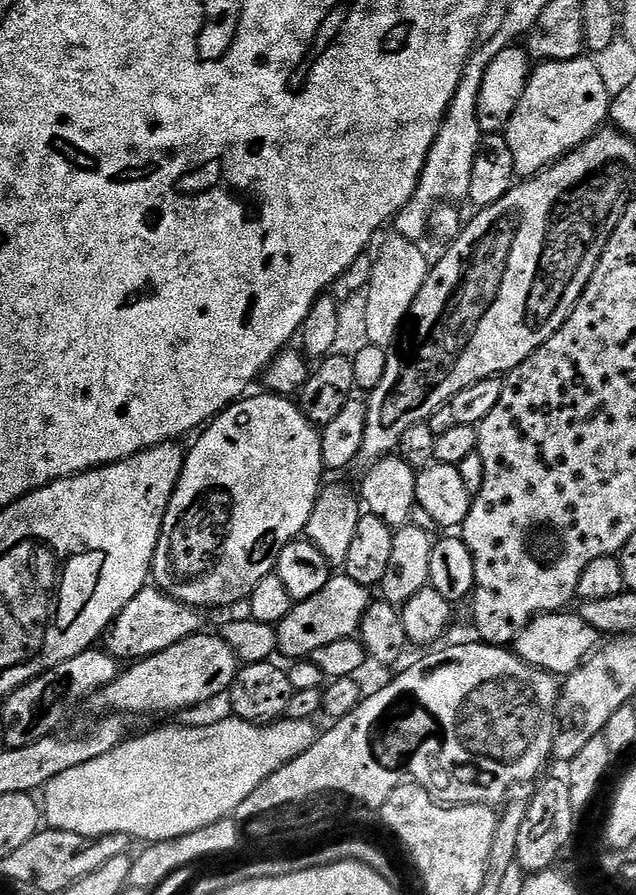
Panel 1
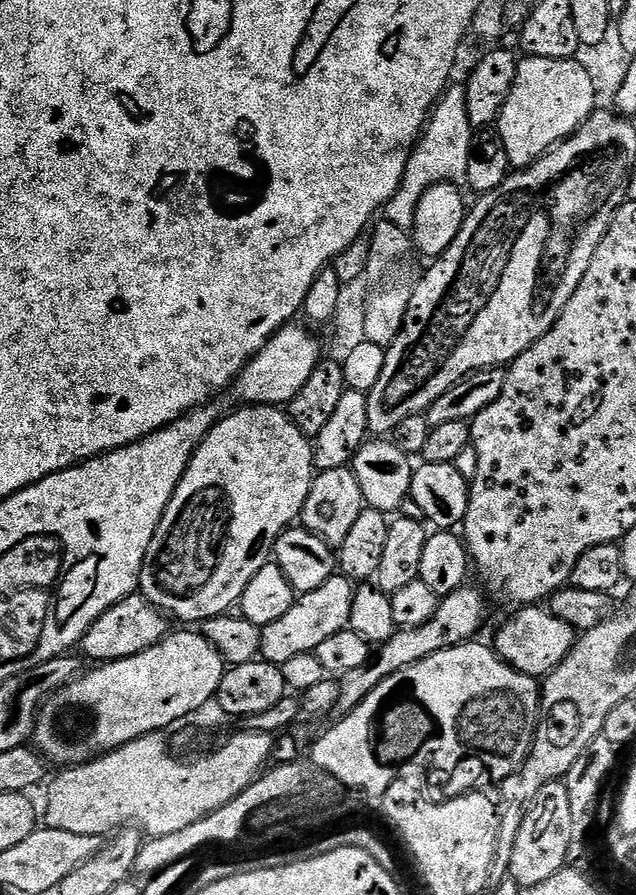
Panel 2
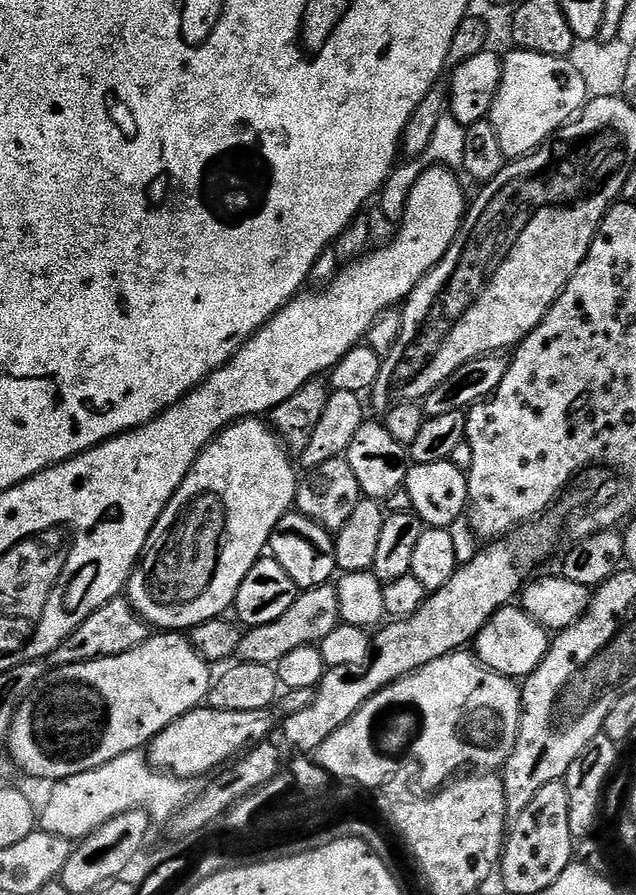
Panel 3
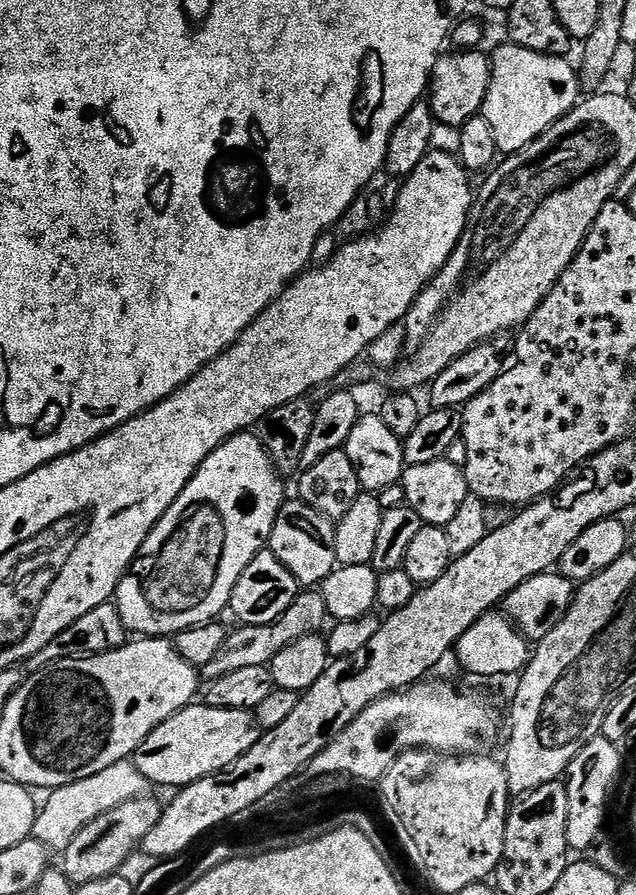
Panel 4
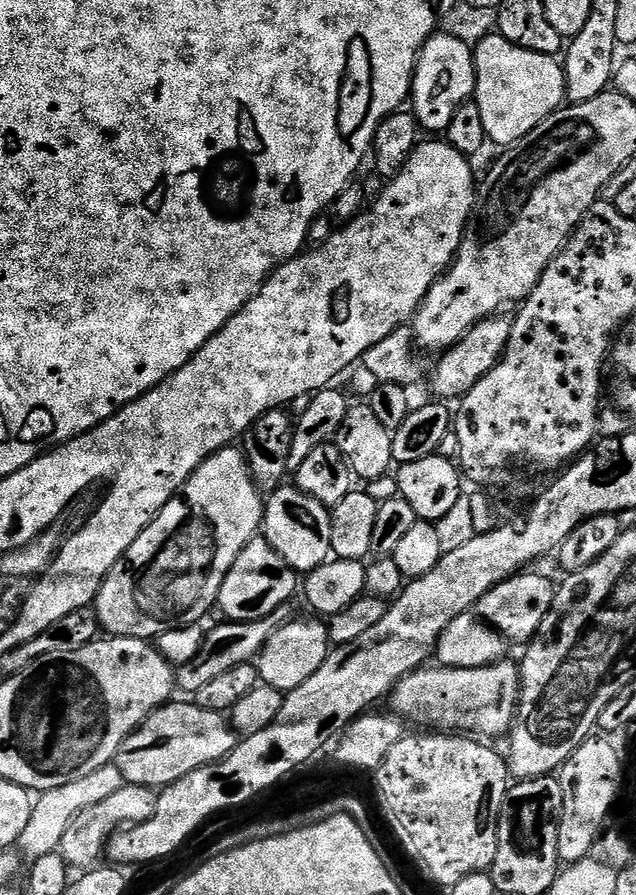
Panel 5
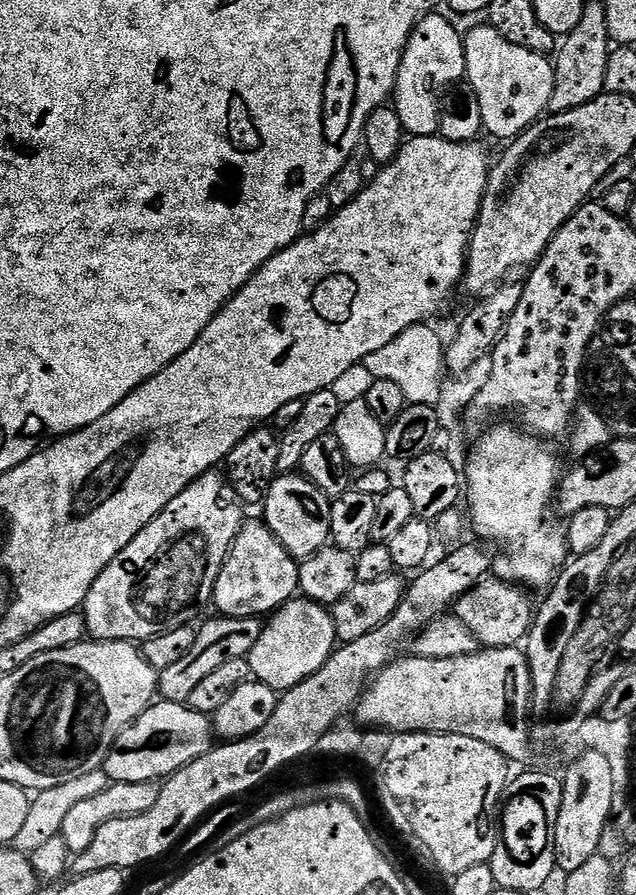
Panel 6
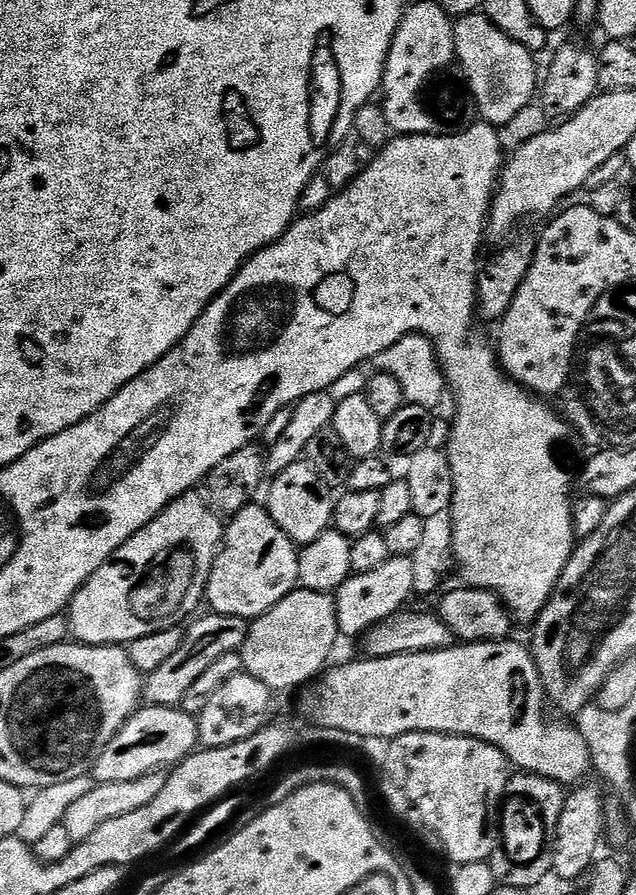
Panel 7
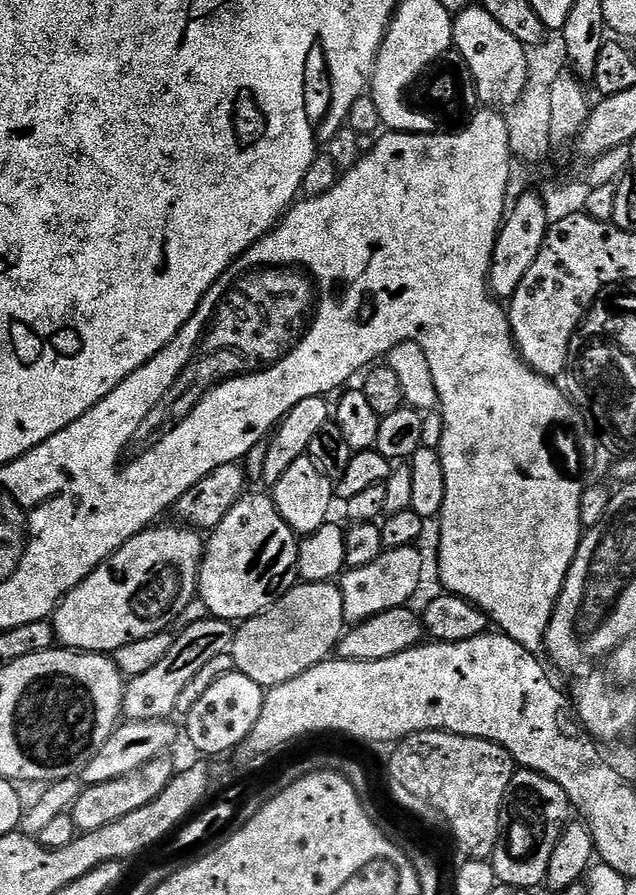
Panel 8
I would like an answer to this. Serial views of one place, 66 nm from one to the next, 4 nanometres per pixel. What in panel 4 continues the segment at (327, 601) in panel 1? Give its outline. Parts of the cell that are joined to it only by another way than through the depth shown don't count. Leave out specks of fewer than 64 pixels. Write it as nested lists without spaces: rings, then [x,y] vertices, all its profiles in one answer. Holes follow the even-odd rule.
[[[304,590],[294,598],[290,606],[274,622],[269,624],[246,624],[236,626],[224,637],[222,646],[210,662],[203,665],[202,676],[205,681],[217,680],[222,674],[230,674],[230,670],[242,670],[246,666],[268,666],[280,651],[298,638],[310,636],[321,631],[324,620],[329,619],[326,602],[319,591]]]

